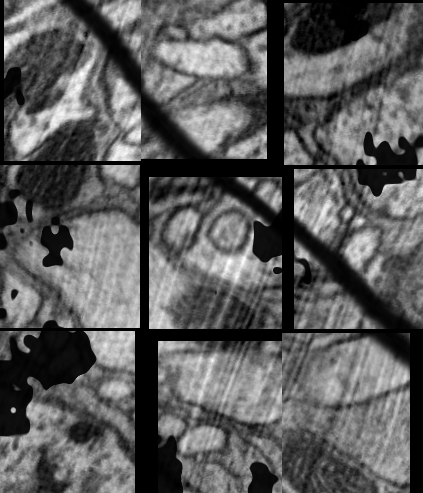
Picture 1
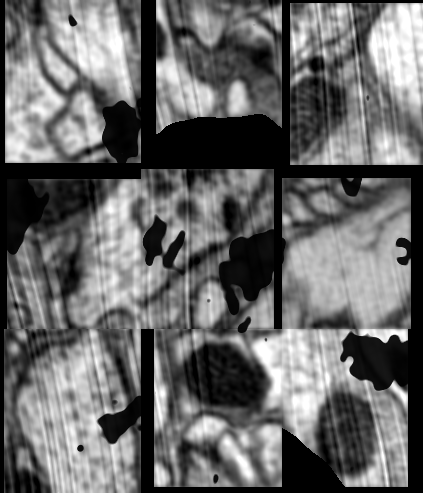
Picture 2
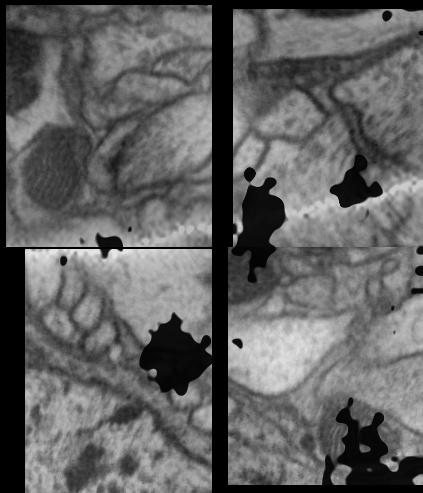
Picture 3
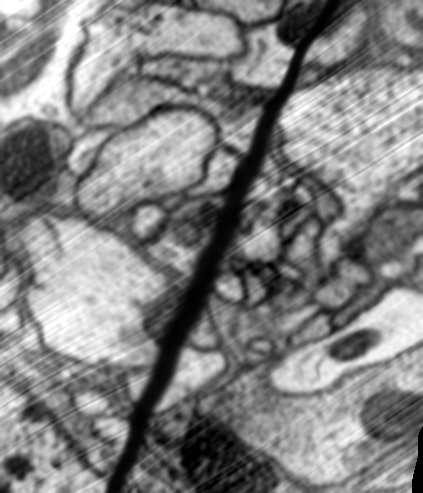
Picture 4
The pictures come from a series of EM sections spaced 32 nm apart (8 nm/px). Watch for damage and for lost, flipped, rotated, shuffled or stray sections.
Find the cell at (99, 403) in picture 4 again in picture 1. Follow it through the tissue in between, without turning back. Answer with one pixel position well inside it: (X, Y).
(170, 427)

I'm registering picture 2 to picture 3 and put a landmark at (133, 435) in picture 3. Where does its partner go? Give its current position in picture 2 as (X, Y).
(209, 219)

